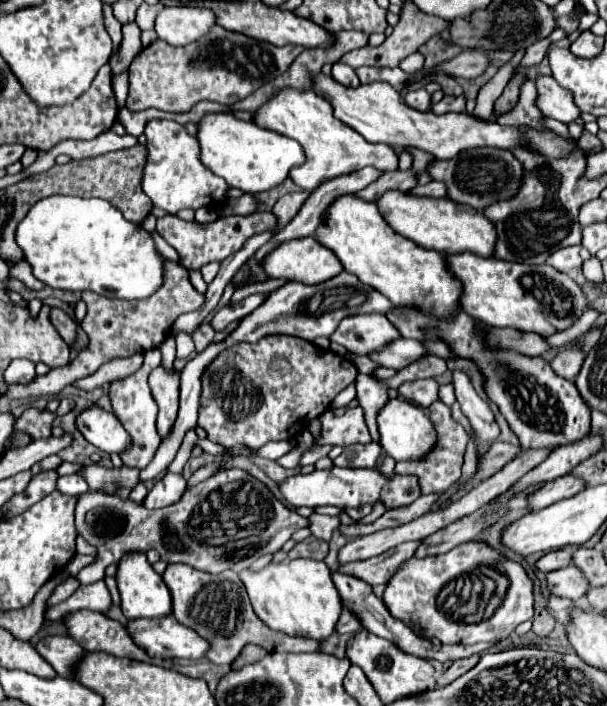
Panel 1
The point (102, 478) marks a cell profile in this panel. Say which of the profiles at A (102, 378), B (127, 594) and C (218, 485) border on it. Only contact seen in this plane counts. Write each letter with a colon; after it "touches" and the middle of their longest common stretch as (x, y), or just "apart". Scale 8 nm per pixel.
A: apart
B: apart
C: touches (109, 494)

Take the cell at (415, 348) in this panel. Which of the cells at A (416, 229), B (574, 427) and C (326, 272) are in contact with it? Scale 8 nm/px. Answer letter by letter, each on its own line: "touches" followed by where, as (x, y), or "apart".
A: apart
B: touches (409, 338)
C: apart

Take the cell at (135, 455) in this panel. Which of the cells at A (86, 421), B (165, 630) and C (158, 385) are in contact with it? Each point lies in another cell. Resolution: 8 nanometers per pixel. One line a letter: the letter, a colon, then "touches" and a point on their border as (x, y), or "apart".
A: touches (127, 432)
B: apart
C: touches (155, 401)

